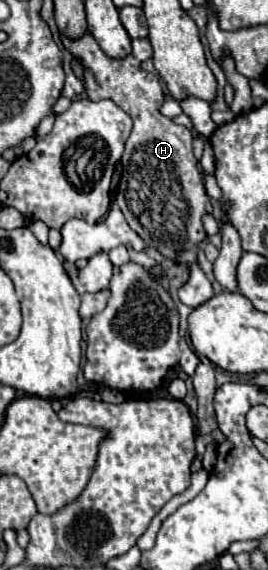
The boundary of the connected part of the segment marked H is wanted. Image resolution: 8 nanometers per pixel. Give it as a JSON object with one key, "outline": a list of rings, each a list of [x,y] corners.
{"outline":[[[61,33],[61,43],[73,57],[81,61],[85,69],[83,87],[87,97],[93,101],[113,99],[133,119],[133,131],[125,141],[125,153],[121,159],[123,173],[115,203],[123,211],[129,227],[149,247],[157,249],[165,259],[175,259],[177,263],[187,265],[189,277],[185,285],[179,287],[179,299],[191,309],[205,303],[213,297],[213,285],[199,267],[197,253],[201,241],[207,237],[203,215],[211,215],[213,205],[197,169],[197,159],[193,157],[191,131],[187,127],[175,125],[169,117],[159,113],[159,107],[165,101],[161,85],[155,75],[141,69],[141,61],[149,59],[153,53],[149,41],[135,39],[131,53],[123,59],[105,55],[91,33],[85,33],[79,39],[71,39]]]}

